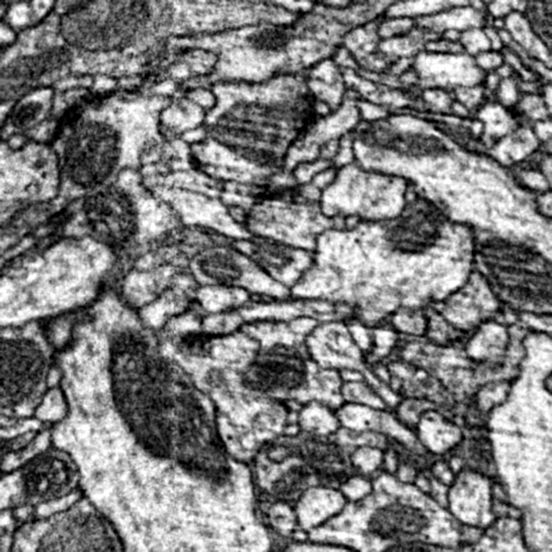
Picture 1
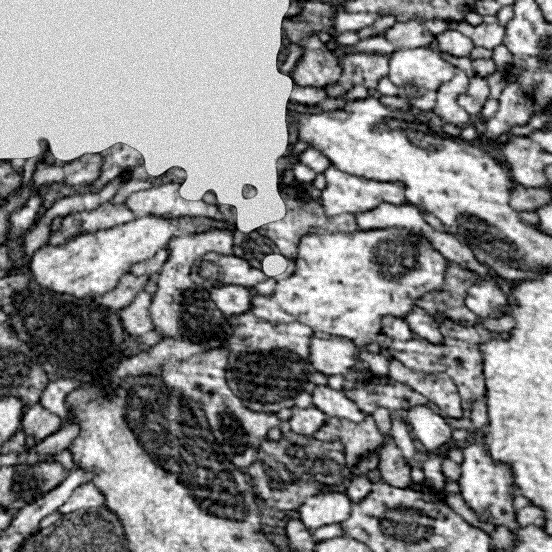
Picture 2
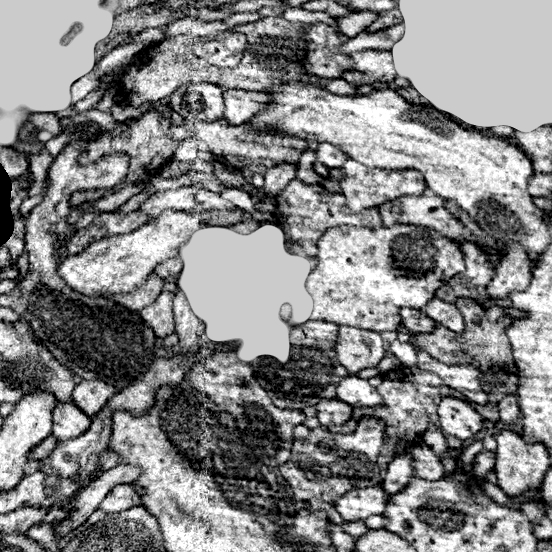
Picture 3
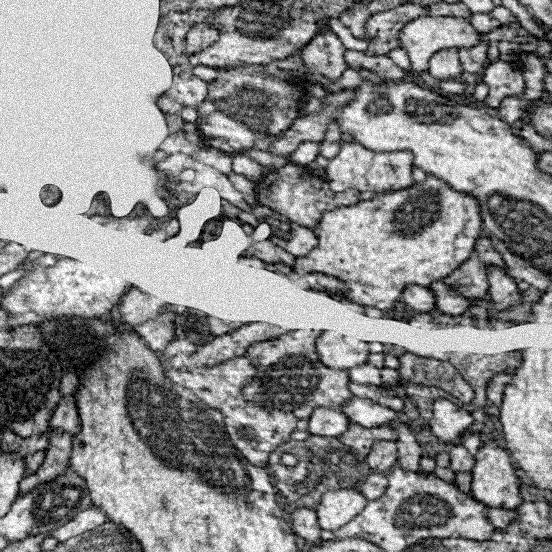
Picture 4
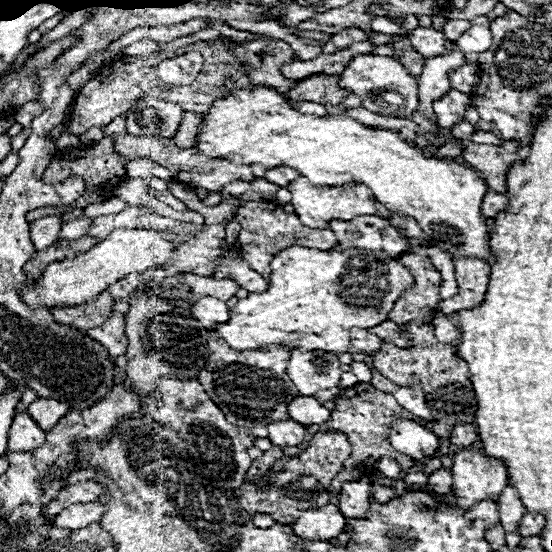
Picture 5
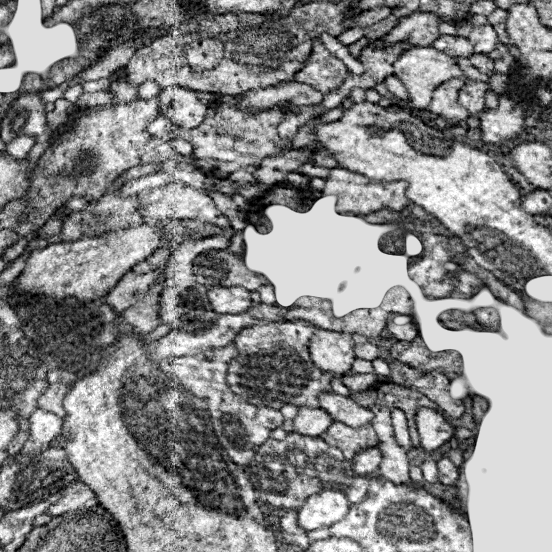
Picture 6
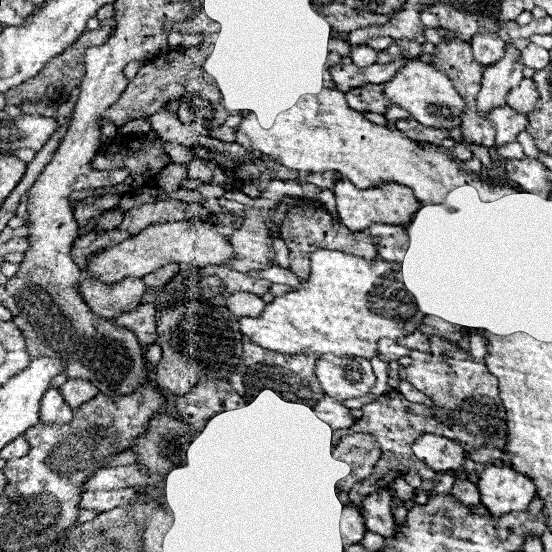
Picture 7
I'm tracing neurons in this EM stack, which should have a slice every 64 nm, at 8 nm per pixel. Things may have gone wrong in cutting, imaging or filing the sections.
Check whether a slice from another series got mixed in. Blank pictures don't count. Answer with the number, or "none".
none

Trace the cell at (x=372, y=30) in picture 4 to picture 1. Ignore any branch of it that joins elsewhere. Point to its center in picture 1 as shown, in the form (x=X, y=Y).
(x=403, y=49)

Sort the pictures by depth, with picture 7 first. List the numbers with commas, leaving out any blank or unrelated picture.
7, 5, 3, 2, 6, 4, 1

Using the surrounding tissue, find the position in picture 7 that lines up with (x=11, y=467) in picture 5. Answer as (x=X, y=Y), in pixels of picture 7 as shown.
(x=36, y=446)

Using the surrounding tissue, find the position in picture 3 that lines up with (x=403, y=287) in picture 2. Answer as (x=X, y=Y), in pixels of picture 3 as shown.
(x=428, y=278)

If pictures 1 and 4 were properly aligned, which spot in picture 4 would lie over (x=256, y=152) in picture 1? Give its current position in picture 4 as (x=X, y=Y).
(x=261, y=129)

